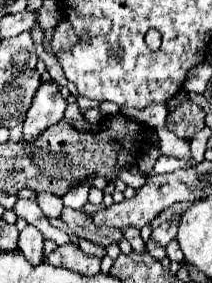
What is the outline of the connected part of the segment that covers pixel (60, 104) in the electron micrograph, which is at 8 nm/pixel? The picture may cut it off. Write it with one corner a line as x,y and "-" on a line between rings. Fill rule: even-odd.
43,81
39,85
39,91
35,93
35,99
29,107
29,115
23,123
23,141
35,141
37,135
59,123
63,119
63,111
67,107
67,99
61,95
61,85
57,81

